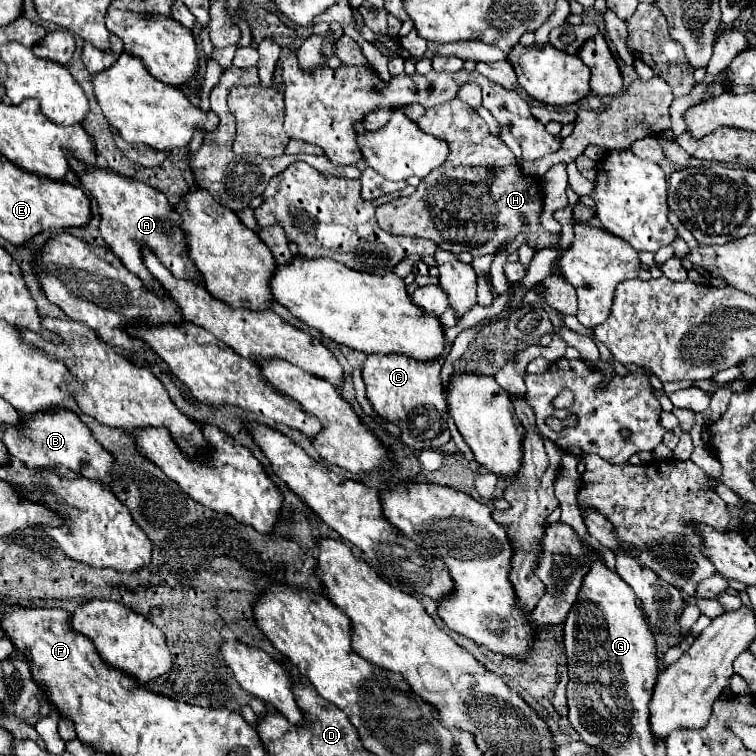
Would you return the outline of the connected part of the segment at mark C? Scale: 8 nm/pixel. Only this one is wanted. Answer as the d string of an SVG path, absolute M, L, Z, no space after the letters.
M368 355L362 367L362 379L366 383L366 395L368 401L372 403L376 415L382 419L398 425L402 429L402 441L412 447L412 449L438 449L450 441L450 431L448 425L444 425L446 417L446 399L442 391L442 381L440 381L440 369L442 363L434 361L432 363L418 363L412 361L410 357L404 355Z

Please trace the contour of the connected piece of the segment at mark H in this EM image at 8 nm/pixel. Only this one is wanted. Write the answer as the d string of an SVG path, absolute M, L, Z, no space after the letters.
M452 99L444 105L436 105L436 109L426 109L424 117L420 117L416 123L426 133L444 137L444 141L448 141L450 145L450 155L440 169L434 169L428 177L420 181L418 189L410 197L400 197L396 201L378 205L376 219L380 221L380 227L384 231L392 235L424 237L436 241L440 249L446 249L450 253L468 251L474 257L496 253L500 245L510 243L514 235L518 235L520 231L528 233L528 245L534 249L542 249L558 241L558 235L544 231L544 227L538 221L538 211L542 209L542 199L544 199L542 187L538 187L538 181L534 177L526 177L518 171L514 153L506 147L502 139L490 135L488 125L470 105L466 105L460 99Z

